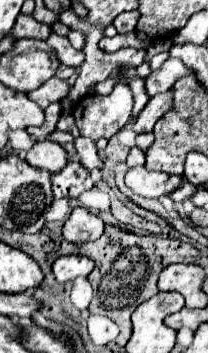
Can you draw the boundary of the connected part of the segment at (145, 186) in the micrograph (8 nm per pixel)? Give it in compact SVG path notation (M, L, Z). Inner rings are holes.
M135 166L125 174L125 184L145 198L161 198L179 188L183 176L169 176L157 170L147 170L145 166Z

